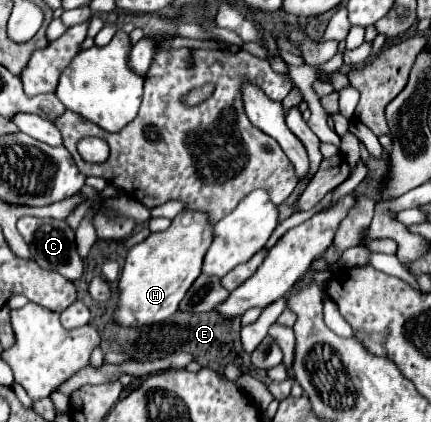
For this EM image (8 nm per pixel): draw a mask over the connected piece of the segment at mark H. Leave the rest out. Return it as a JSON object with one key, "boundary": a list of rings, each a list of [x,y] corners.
{"boundary":[[[184,211],[172,219],[172,225],[166,231],[152,233],[146,241],[134,245],[120,275],[120,303],[114,319],[120,325],[136,327],[152,325],[170,317],[202,273],[202,261],[212,239],[214,225],[210,215],[202,211]]]}

